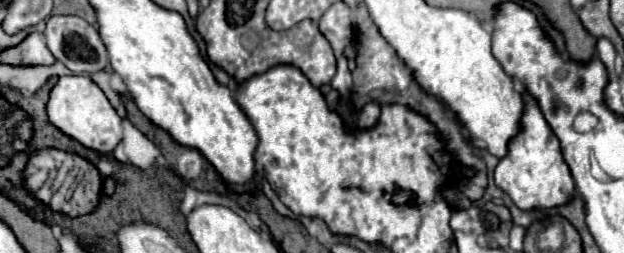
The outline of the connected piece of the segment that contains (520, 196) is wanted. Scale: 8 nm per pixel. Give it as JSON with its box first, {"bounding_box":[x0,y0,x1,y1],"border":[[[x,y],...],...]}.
{"bounding_box":[495,96,575,212],"border":[[[531,96],[525,98],[525,114],[521,120],[521,132],[509,142],[509,154],[501,158],[495,168],[495,184],[511,196],[511,200],[525,212],[545,210],[569,204],[575,196],[575,182],[565,166],[559,140],[545,122],[539,106]]]}

